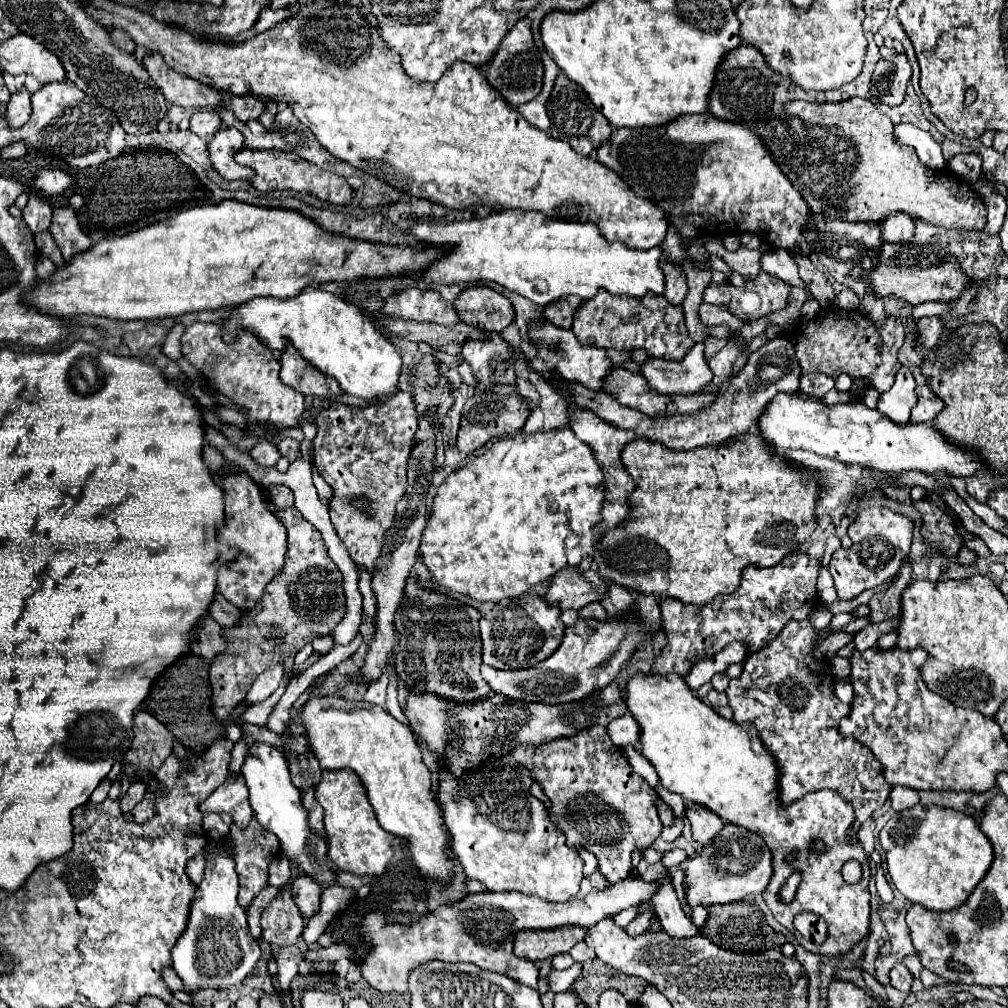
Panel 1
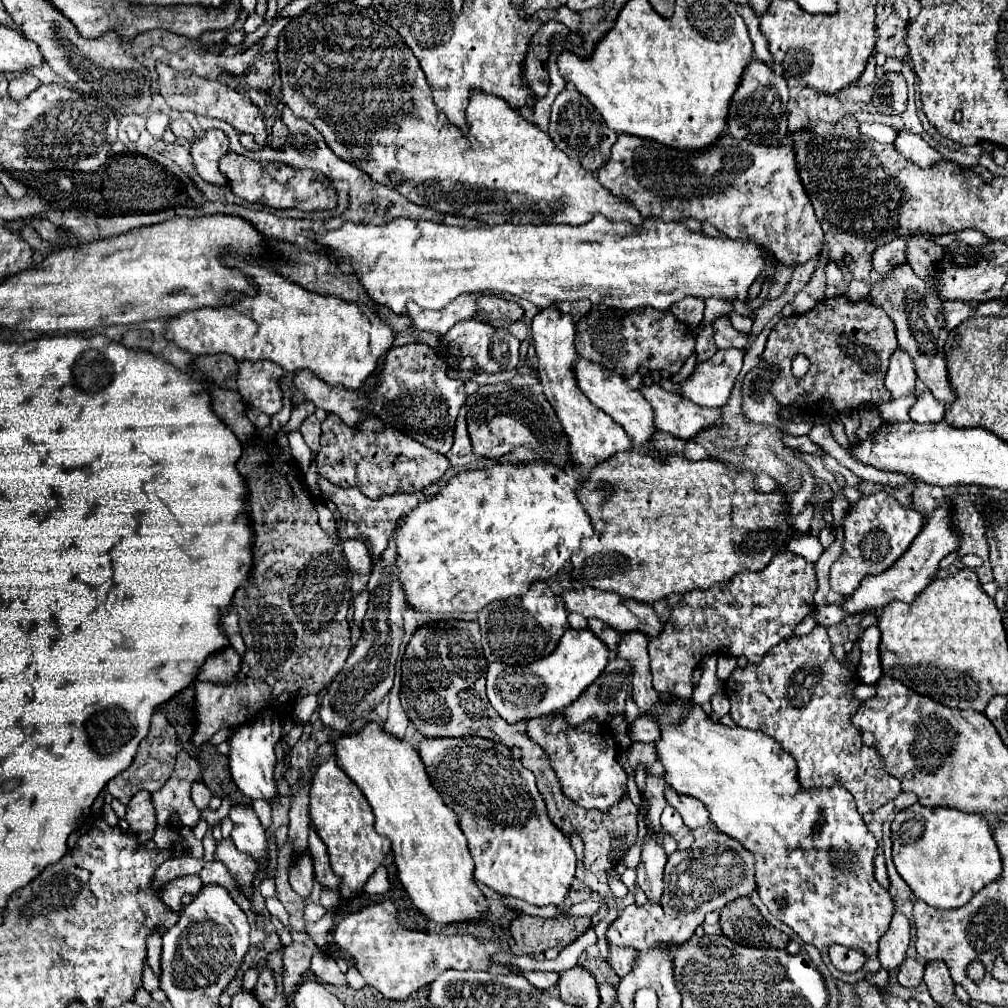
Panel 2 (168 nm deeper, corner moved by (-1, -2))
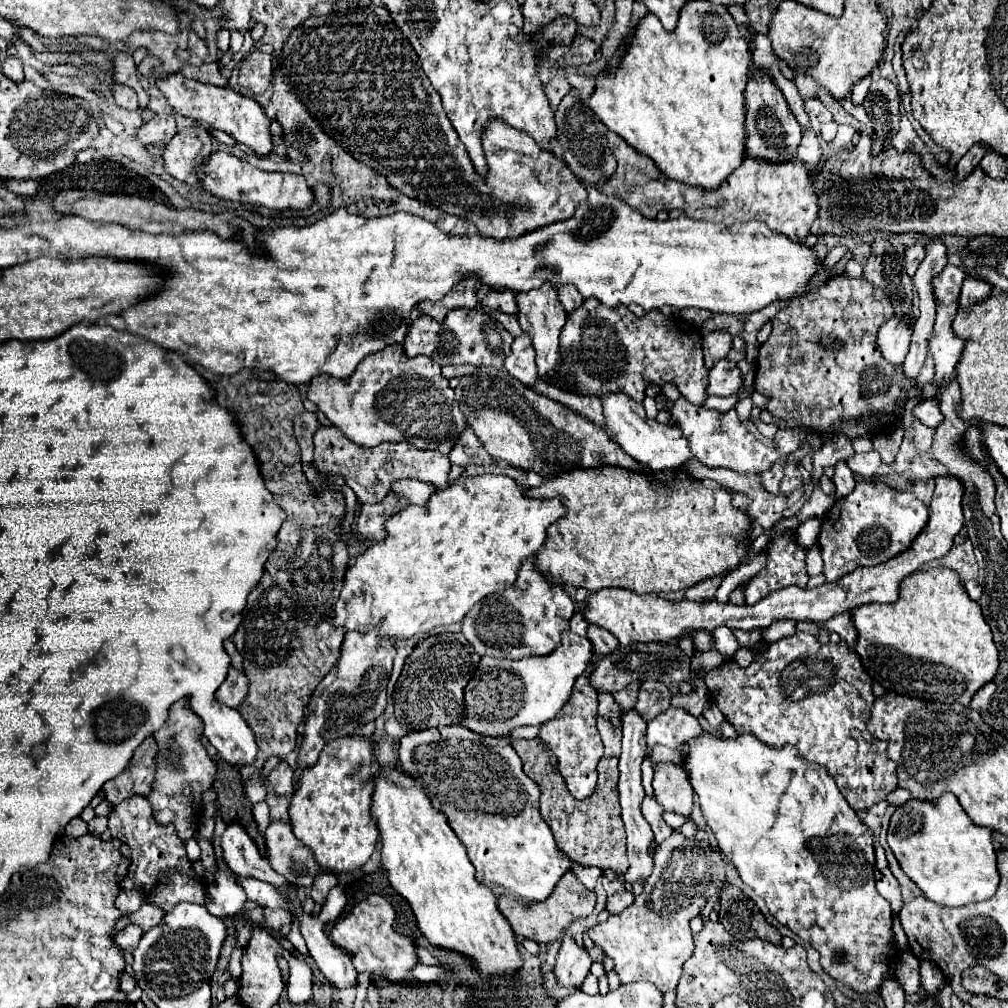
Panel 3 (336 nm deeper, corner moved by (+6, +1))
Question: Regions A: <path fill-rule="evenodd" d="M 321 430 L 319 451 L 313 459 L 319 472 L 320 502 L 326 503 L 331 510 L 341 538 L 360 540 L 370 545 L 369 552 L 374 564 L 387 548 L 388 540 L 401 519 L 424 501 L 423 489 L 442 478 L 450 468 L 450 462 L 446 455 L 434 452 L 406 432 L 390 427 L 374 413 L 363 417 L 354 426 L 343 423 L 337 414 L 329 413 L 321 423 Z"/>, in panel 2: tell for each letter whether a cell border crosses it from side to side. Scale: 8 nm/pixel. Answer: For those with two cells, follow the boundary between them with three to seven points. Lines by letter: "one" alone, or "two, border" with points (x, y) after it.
A: two, border (319, 475), (342, 487), (355, 486), (374, 499), (393, 492), (421, 491)

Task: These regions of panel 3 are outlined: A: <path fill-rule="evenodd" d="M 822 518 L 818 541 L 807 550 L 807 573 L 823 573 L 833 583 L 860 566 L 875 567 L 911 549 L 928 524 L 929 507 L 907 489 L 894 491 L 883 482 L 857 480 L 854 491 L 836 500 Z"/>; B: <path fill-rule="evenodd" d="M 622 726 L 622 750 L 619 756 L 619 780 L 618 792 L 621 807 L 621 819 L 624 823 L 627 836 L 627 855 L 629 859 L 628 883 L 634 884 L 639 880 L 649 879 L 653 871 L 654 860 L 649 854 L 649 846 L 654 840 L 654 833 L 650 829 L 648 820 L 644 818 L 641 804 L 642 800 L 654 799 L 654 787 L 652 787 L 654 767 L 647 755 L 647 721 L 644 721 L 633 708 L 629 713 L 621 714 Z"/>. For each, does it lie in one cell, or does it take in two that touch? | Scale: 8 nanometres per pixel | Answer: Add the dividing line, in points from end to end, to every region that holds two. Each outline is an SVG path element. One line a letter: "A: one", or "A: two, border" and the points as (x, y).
A: two, border (817, 541), (822, 557), (822, 572)
B: two, border (646, 753), (639, 766), (641, 787), (646, 797)

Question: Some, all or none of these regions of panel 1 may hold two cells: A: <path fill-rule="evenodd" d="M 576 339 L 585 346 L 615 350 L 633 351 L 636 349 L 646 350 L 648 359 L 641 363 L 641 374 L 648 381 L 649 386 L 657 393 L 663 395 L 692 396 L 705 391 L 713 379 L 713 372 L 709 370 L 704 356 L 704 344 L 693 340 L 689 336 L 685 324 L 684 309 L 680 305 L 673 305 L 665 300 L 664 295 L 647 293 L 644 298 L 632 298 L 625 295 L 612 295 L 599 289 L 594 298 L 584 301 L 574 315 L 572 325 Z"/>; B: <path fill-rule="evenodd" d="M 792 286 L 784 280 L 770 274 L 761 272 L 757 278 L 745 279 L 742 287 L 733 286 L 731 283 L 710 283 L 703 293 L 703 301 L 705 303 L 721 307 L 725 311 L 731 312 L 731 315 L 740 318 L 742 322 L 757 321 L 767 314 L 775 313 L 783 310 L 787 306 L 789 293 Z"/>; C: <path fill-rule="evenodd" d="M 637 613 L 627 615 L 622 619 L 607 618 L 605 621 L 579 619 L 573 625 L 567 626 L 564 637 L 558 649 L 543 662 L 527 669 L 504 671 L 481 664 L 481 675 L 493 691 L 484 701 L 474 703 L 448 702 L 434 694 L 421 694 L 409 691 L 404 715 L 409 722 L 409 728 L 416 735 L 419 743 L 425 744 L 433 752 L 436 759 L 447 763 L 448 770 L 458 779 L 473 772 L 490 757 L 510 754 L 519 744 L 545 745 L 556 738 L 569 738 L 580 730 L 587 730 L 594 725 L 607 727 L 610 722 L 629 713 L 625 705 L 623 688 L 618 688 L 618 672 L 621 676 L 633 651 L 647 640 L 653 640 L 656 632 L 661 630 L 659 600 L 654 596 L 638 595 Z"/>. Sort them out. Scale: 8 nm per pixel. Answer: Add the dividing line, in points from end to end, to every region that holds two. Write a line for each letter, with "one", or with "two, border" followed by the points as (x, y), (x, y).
A: two, border (696, 341), (679, 361), (663, 357), (648, 357)
B: one
C: two, border (617, 680), (596, 689), (580, 700), (556, 704), (512, 700), (493, 691)

